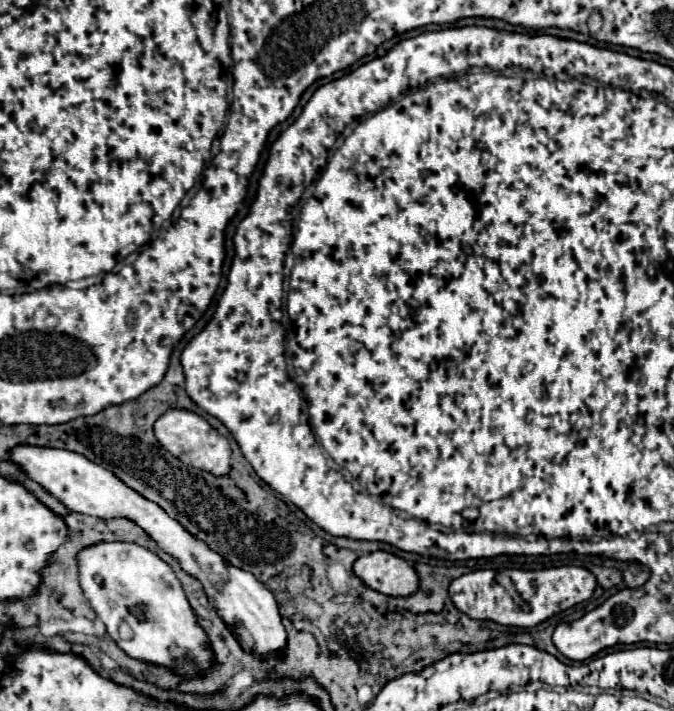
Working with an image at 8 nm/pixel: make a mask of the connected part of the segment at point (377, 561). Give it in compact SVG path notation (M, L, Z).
M371 552L353 562L353 572L373 590L389 596L411 596L419 586L417 572L391 552Z

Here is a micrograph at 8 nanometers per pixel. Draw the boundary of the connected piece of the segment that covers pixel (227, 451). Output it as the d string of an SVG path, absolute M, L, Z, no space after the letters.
M167 410L157 422L155 422L155 434L157 440L181 462L187 466L211 472L213 476L225 476L231 470L231 446L225 436L221 436L207 420L201 416L187 412L187 410Z

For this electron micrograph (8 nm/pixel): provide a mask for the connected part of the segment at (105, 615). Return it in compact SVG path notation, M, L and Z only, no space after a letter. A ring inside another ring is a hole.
M127 542L91 546L79 554L79 578L97 618L125 654L145 664L169 668L181 676L189 672L191 676L201 676L213 668L215 652L209 636L199 626L171 566L157 554ZM123 624L127 624L127 632L121 628Z

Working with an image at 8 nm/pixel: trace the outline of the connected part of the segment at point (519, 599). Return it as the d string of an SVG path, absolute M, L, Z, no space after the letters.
M577 566L550 567L545 570L511 569L507 572L511 582L509 586L503 586L497 580L495 570L475 570L455 578L449 586L449 596L457 610L473 620L493 620L505 626L531 628L553 614L589 600L597 586L595 576L589 570Z

